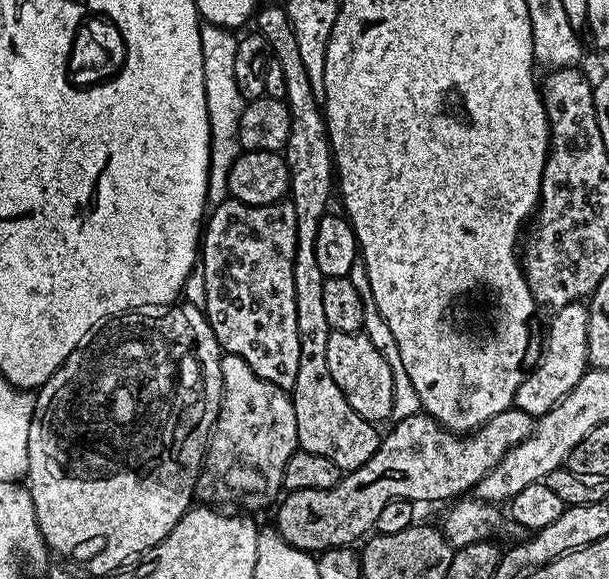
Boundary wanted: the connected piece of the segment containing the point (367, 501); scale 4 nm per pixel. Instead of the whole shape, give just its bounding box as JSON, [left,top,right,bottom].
[276,408,535,552]

